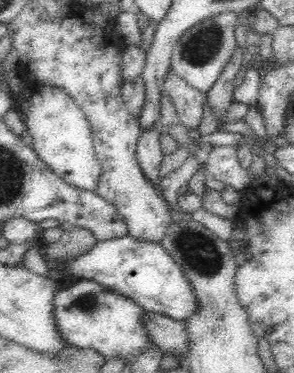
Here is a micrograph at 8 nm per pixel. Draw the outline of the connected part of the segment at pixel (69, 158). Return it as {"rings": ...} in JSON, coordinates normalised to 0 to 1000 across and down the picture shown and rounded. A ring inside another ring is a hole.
{"rings":[[[136,225],[99,263],[99,298],[82,332],[109,367],[116,408],[190,469],[265,504],[327,509],[344,440],[316,394],[310,338],[279,292],[214,236]]]}

